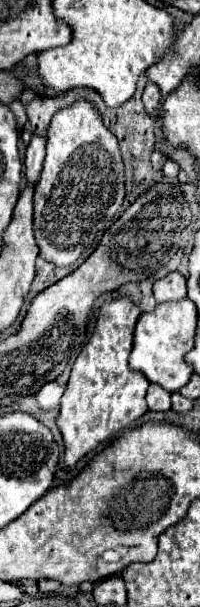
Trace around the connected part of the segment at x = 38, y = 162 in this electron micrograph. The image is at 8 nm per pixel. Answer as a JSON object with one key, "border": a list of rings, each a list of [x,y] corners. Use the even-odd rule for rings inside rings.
{"border":[[[33,133],[33,139],[27,147],[27,153],[25,153],[25,173],[27,173],[27,179],[31,183],[37,183],[39,179],[39,173],[41,173],[41,167],[43,167],[43,159],[45,159],[45,137],[43,135],[37,135]]]}

